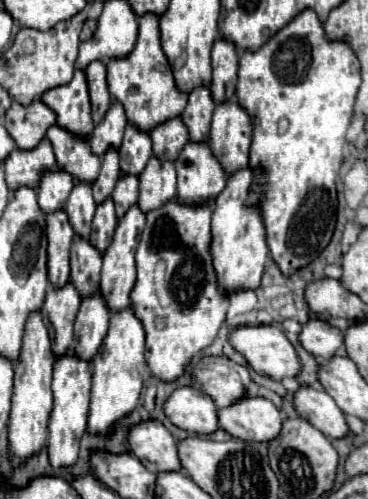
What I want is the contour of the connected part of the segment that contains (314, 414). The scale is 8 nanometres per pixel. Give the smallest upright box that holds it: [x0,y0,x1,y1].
[294,385,348,437]

